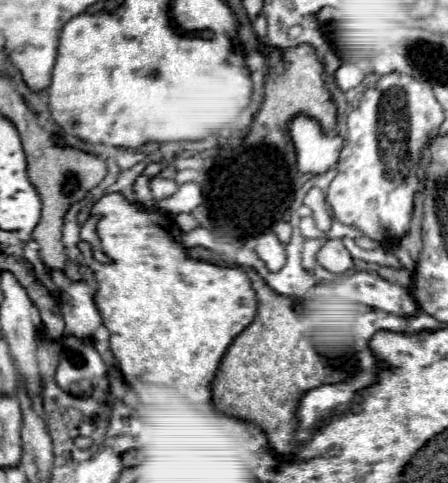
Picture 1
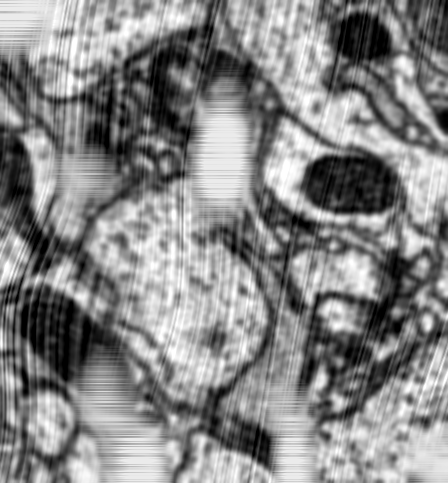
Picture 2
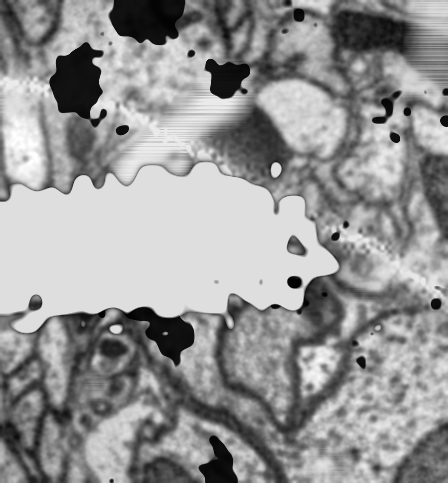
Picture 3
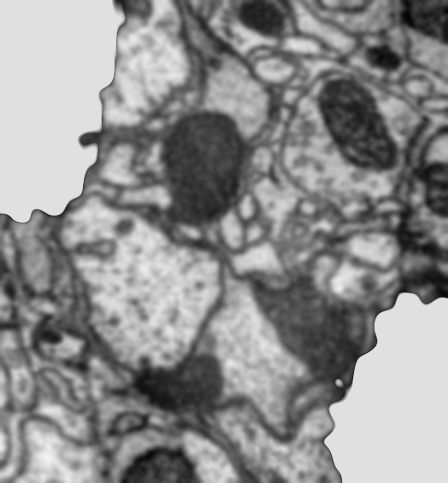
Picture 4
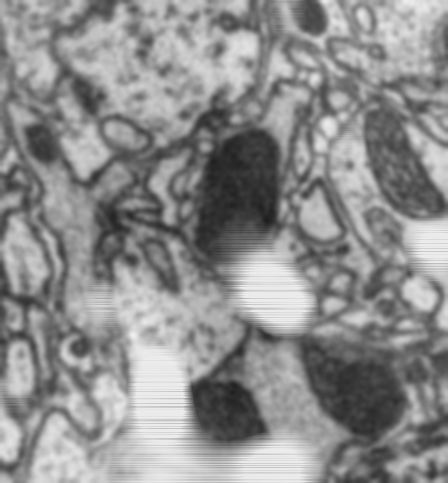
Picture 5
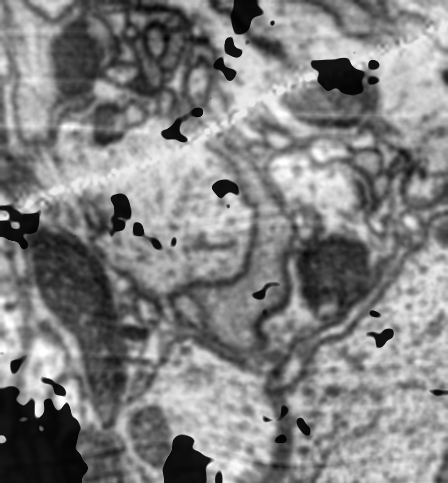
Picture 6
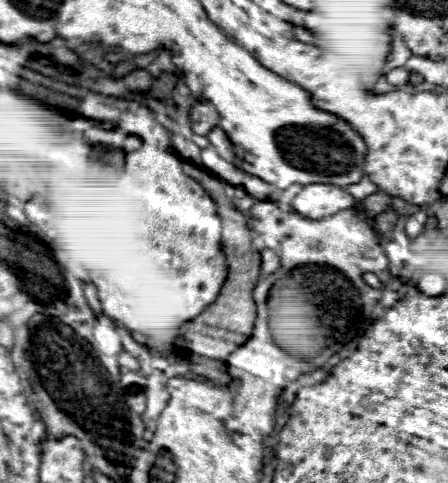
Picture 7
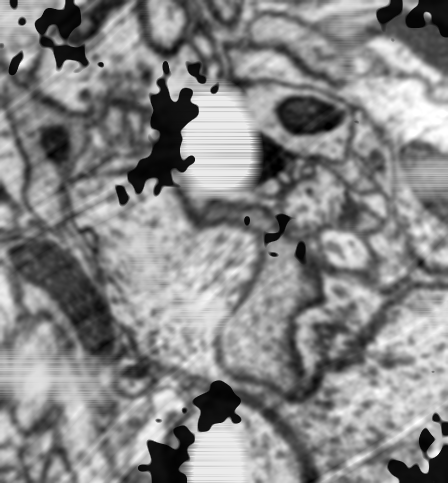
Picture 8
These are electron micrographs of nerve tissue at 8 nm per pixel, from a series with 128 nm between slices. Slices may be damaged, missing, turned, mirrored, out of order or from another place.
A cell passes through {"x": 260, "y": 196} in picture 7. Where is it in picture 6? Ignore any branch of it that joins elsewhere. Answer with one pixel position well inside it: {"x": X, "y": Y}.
{"x": 277, "y": 140}

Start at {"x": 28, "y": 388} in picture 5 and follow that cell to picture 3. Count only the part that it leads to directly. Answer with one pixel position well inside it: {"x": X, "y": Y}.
{"x": 27, "y": 412}

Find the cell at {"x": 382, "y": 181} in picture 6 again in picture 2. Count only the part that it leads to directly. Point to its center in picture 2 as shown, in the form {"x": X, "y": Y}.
{"x": 407, "y": 285}

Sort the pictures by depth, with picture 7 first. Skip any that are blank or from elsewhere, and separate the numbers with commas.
7, 6, 2, 8, 3, 1, 4, 5

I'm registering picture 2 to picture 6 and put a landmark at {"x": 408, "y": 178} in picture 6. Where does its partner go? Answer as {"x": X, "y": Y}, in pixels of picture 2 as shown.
{"x": 446, "y": 269}

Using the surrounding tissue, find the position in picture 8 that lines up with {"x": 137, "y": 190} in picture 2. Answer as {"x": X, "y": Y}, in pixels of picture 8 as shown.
{"x": 97, "y": 159}

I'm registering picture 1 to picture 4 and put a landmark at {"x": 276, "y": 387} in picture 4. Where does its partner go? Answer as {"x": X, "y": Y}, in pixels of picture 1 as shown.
{"x": 300, "y": 417}

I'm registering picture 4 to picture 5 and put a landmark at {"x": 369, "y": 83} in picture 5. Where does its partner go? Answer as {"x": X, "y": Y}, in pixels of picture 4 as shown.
{"x": 324, "y": 61}

